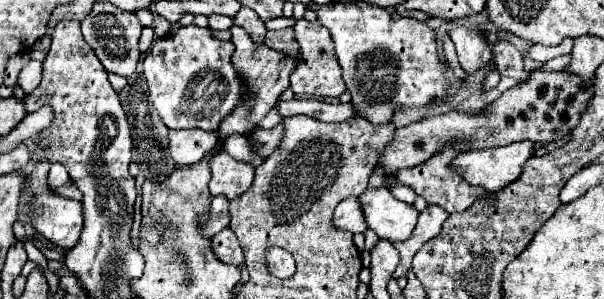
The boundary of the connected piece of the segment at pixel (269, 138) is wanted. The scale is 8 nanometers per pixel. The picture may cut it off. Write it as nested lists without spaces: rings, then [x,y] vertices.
[[[278,124],[276,128],[272,128],[272,130],[264,130],[264,128],[258,128],[258,130],[254,130],[254,134],[252,134],[252,140],[254,140],[254,144],[258,146],[258,150],[254,150],[260,158],[266,158],[266,156],[270,156],[272,152],[274,152],[274,148],[280,144],[280,140],[282,140],[282,124]]]

